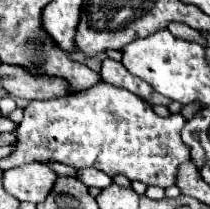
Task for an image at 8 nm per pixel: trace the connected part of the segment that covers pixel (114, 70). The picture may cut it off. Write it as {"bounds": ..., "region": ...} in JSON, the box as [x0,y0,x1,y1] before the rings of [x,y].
{"bounds":[101,58,153,98],"region":[[[111,58],[103,60],[101,76],[107,84],[117,86],[117,88],[125,88],[125,90],[129,90],[137,96],[143,96],[143,98],[147,98],[153,92],[153,88],[147,82],[143,82],[141,78],[129,74],[129,70],[125,70],[125,66],[121,62],[115,62]]]}

